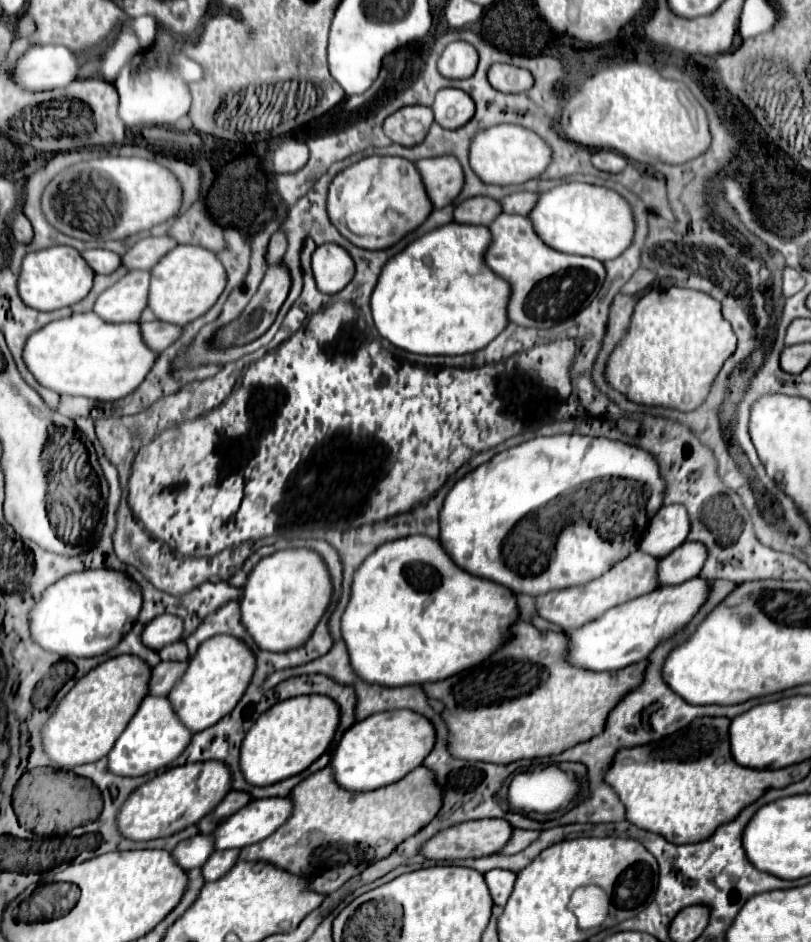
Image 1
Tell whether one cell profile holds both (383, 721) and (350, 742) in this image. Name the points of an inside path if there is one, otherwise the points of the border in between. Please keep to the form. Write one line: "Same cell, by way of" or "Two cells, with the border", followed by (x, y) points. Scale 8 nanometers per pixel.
Same cell, by way of (373, 721)

